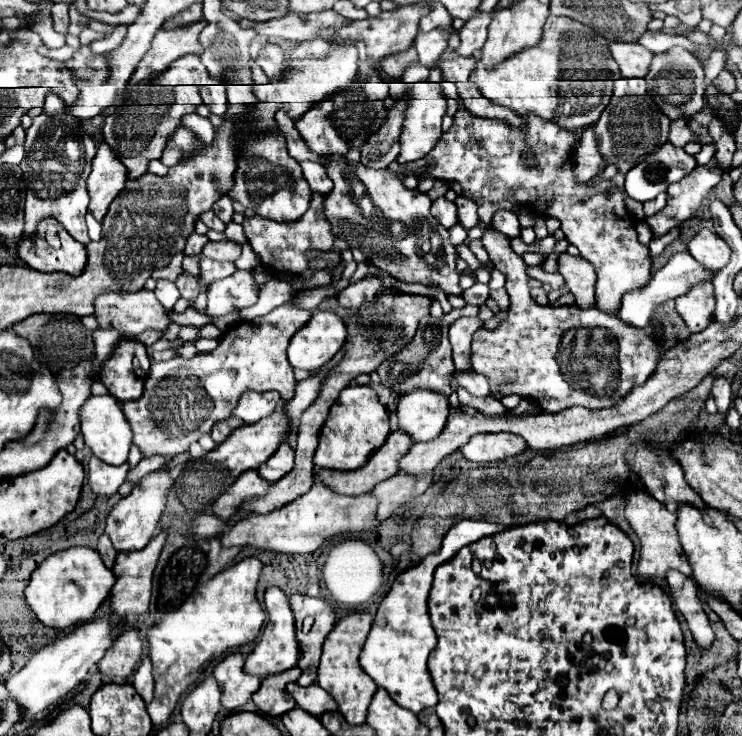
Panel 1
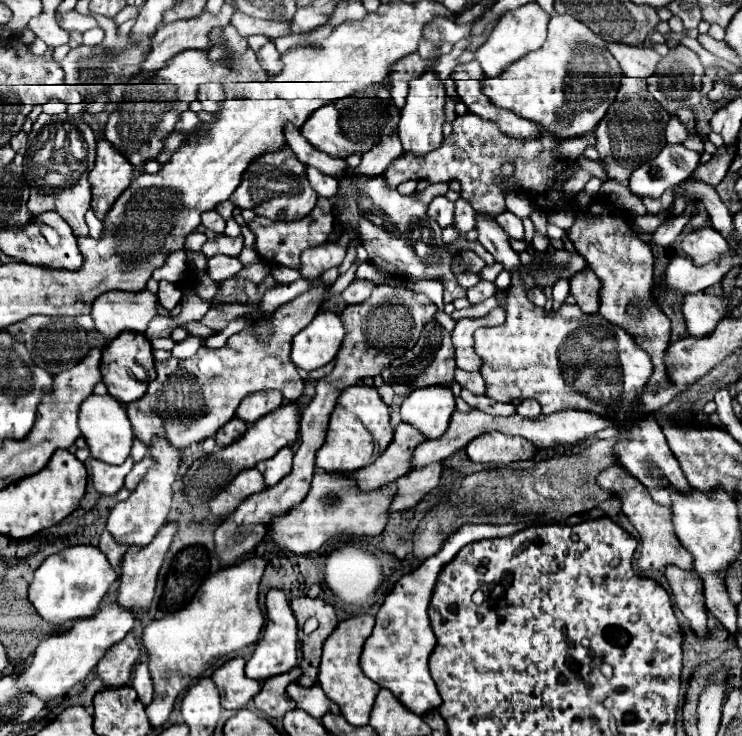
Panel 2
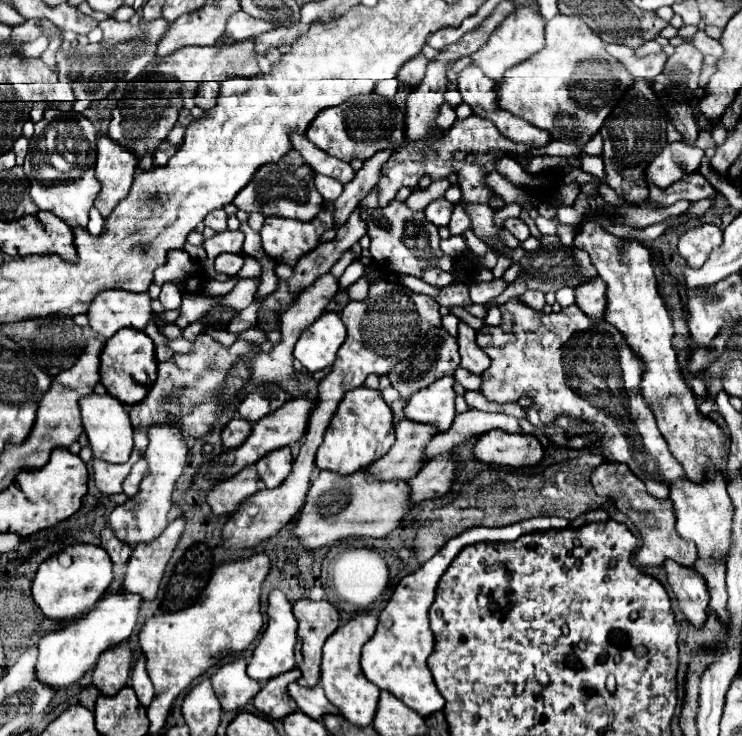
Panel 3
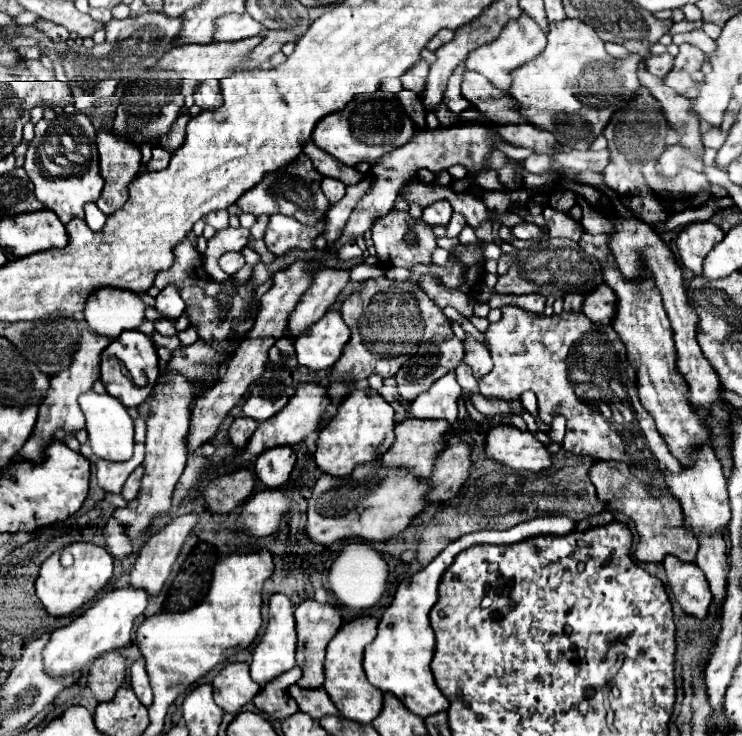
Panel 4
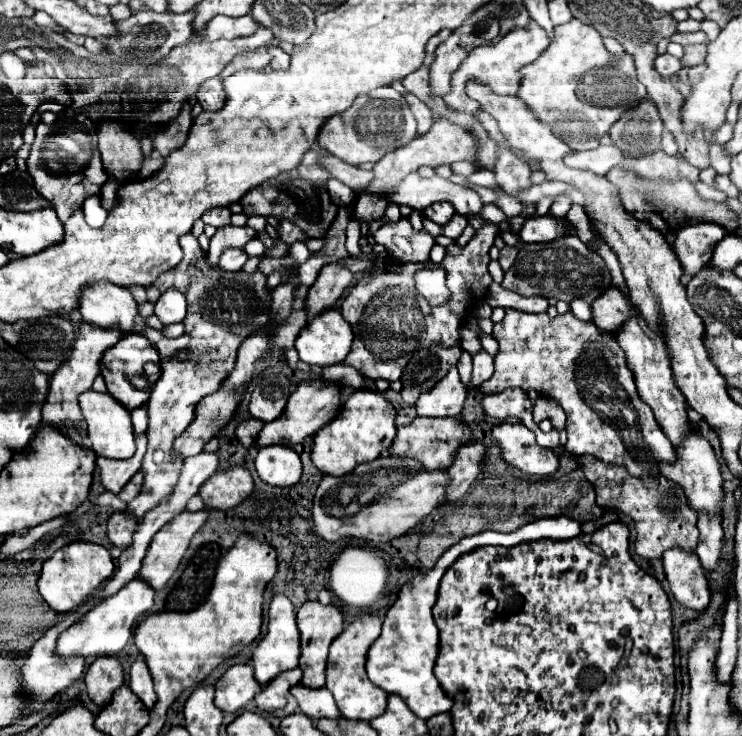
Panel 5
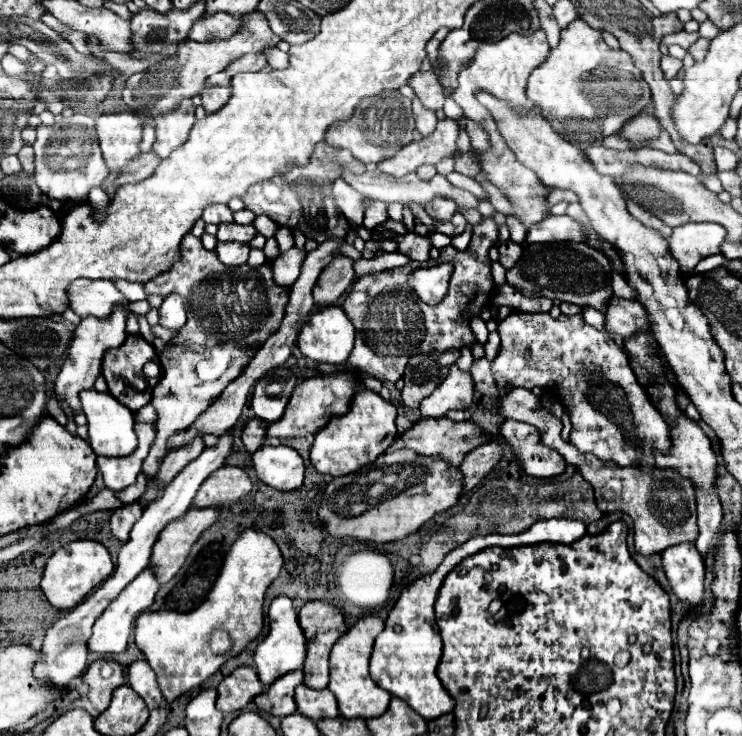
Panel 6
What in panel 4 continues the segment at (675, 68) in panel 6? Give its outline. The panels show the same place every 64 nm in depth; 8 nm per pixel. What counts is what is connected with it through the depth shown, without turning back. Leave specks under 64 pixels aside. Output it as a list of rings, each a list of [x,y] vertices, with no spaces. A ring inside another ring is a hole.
[[[668,52],[666,54],[658,54],[658,56],[648,56],[646,58],[646,68],[654,76],[664,78],[672,70],[672,60],[674,60],[674,56],[670,56]]]

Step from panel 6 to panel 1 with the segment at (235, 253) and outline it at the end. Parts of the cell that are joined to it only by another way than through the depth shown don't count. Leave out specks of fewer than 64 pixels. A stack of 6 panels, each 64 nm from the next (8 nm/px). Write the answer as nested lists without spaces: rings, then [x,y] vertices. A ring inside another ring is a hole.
[[[202,258],[200,268],[202,268],[200,278],[202,278],[206,284],[212,284],[214,280],[228,278],[228,276],[232,276],[232,274],[238,270],[238,268],[234,266],[234,262],[216,262],[216,260],[208,260],[208,258]]]

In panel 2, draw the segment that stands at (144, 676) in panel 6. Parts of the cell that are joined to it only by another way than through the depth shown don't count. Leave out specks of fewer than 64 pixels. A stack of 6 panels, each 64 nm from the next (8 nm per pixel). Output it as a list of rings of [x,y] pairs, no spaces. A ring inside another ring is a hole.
[[[140,662],[134,670],[134,678],[132,678],[132,688],[138,692],[138,700],[148,706],[152,702],[154,696],[154,688],[152,688],[152,678],[148,672],[148,662]]]

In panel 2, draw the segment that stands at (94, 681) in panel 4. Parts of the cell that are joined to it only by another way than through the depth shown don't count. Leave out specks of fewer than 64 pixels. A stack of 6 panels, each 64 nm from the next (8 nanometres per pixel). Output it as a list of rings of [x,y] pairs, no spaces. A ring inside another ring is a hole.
[[[128,634],[116,648],[108,648],[104,660],[96,666],[96,676],[104,682],[106,688],[120,688],[126,686],[140,656],[138,642],[132,634]]]

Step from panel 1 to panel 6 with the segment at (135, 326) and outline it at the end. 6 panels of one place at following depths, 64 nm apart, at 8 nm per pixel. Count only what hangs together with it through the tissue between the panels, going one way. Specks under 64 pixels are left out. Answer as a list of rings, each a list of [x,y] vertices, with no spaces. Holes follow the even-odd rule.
[[[74,280],[68,286],[68,302],[70,310],[74,310],[80,318],[106,318],[118,302],[128,306],[124,294],[118,292],[110,280]]]

